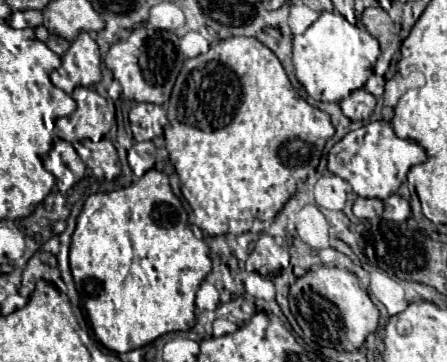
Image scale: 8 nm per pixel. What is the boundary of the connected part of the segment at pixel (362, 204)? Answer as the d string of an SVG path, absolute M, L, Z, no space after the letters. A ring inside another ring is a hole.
M356 198L354 202L354 216L356 218L376 218L380 216L384 210L382 200L378 198Z

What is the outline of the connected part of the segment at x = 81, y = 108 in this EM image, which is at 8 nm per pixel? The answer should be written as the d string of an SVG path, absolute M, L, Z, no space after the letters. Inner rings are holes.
M74 88L72 98L78 108L66 120L56 120L55 133L65 141L92 140L99 142L109 132L111 125L104 118L106 100L94 88Z

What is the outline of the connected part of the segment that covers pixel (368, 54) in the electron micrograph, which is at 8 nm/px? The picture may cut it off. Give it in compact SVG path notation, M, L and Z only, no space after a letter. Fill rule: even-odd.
M320 12L318 20L300 36L294 36L294 68L308 96L320 102L340 102L362 88L372 76L378 58L378 40L366 30L350 24L338 12Z

